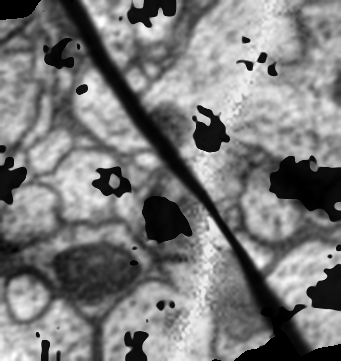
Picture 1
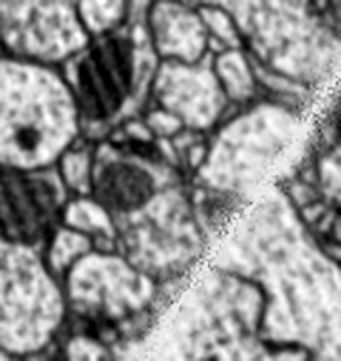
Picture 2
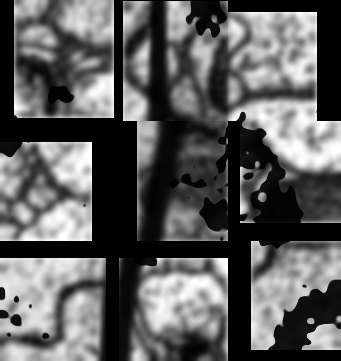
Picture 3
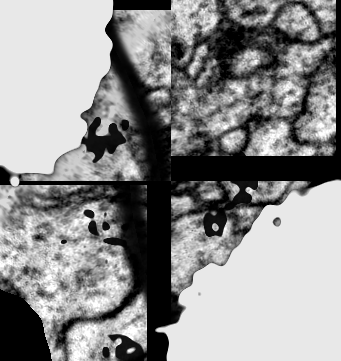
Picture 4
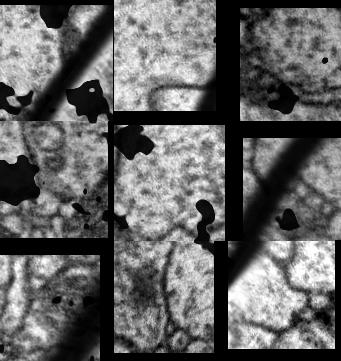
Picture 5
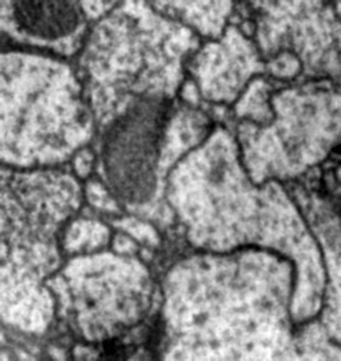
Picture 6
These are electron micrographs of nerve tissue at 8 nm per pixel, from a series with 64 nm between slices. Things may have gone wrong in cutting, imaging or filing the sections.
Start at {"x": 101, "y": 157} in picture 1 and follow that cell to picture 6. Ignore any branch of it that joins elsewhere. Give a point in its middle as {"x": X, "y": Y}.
{"x": 222, "y": 68}

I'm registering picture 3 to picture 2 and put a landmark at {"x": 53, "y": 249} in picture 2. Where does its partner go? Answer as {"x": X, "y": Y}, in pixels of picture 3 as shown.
{"x": 265, "y": 250}

